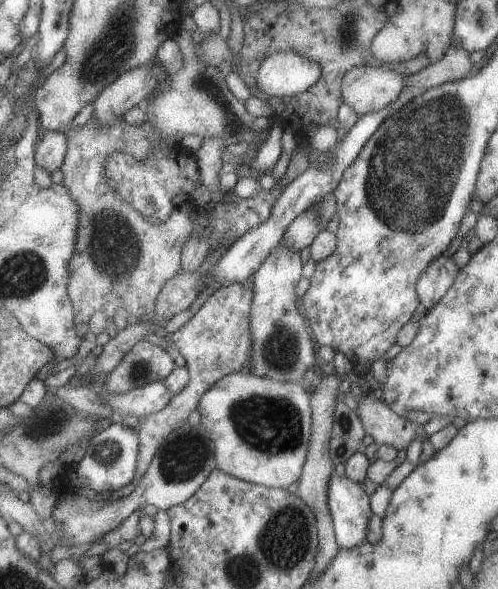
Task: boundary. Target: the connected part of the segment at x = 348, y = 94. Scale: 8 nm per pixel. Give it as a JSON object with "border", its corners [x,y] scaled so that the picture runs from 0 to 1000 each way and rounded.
{"border":[[[717,110],[689,127],[683,141],[685,168],[717,199],[761,188],[797,171],[811,149],[809,129],[779,114],[747,115]]]}

